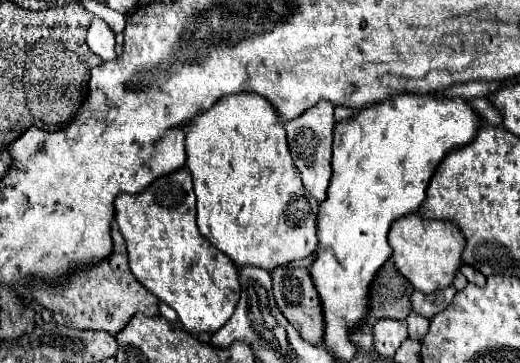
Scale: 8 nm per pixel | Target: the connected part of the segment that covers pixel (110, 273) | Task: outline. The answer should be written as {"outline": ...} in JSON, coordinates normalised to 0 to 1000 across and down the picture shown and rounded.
{"outline":[[[221,612],[213,628],[213,650],[217,650],[217,700],[206,716],[198,716],[198,727],[167,738],[167,749],[144,755],[129,782],[113,788],[67,782],[67,777],[56,782],[63,821],[102,865],[106,887],[156,909],[198,909],[210,915],[213,926],[225,926],[263,860],[283,871],[298,871],[306,860],[306,826],[287,799],[279,799],[248,744],[240,661],[229,645]]]}

